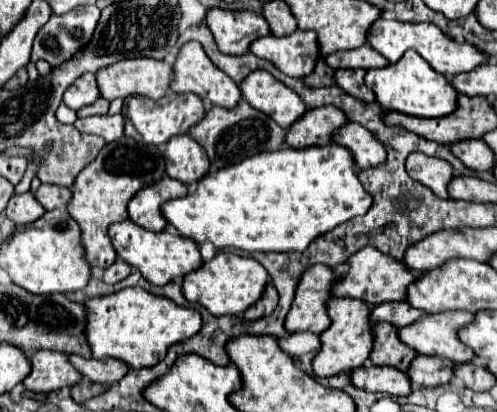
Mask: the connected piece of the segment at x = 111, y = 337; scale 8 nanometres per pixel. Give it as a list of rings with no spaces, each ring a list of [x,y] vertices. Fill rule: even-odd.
[[[129,287],[113,295],[89,299],[85,307],[87,307],[85,335],[91,345],[93,357],[121,359],[135,369],[157,365],[171,345],[187,341],[201,329],[201,315],[195,309],[181,307],[165,297],[155,297],[143,291],[141,287]]]

